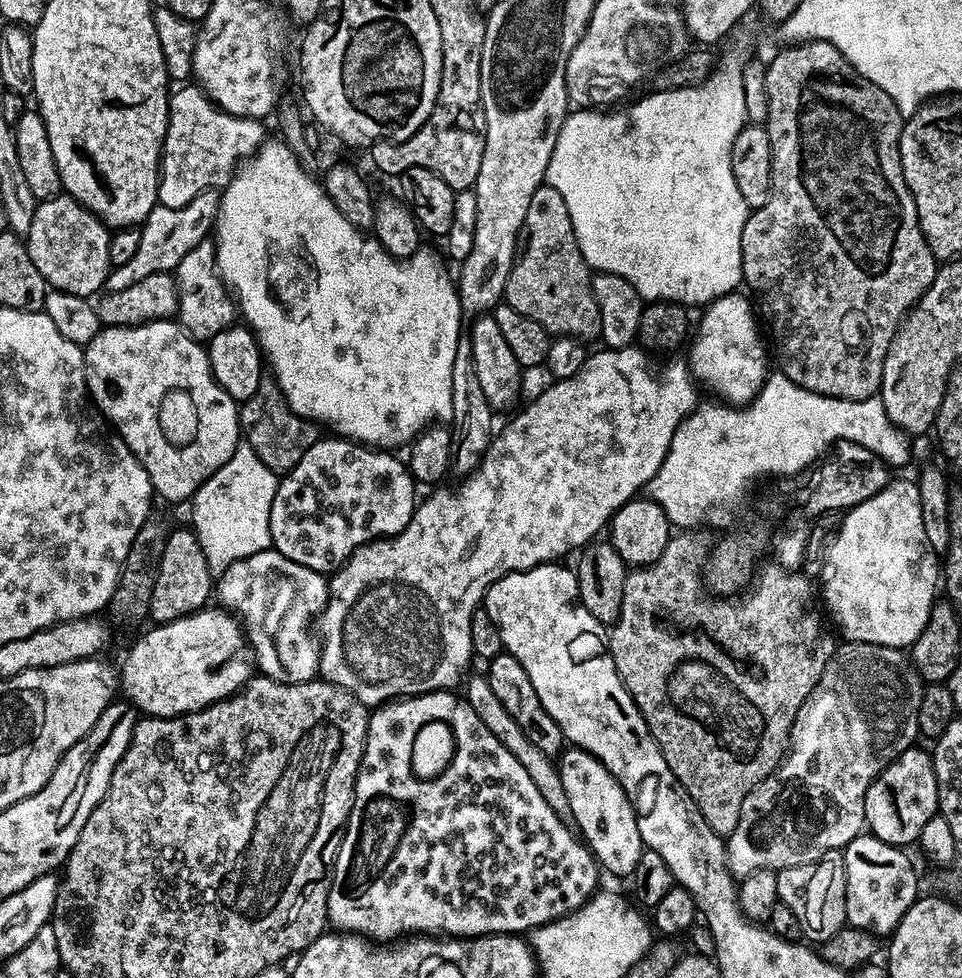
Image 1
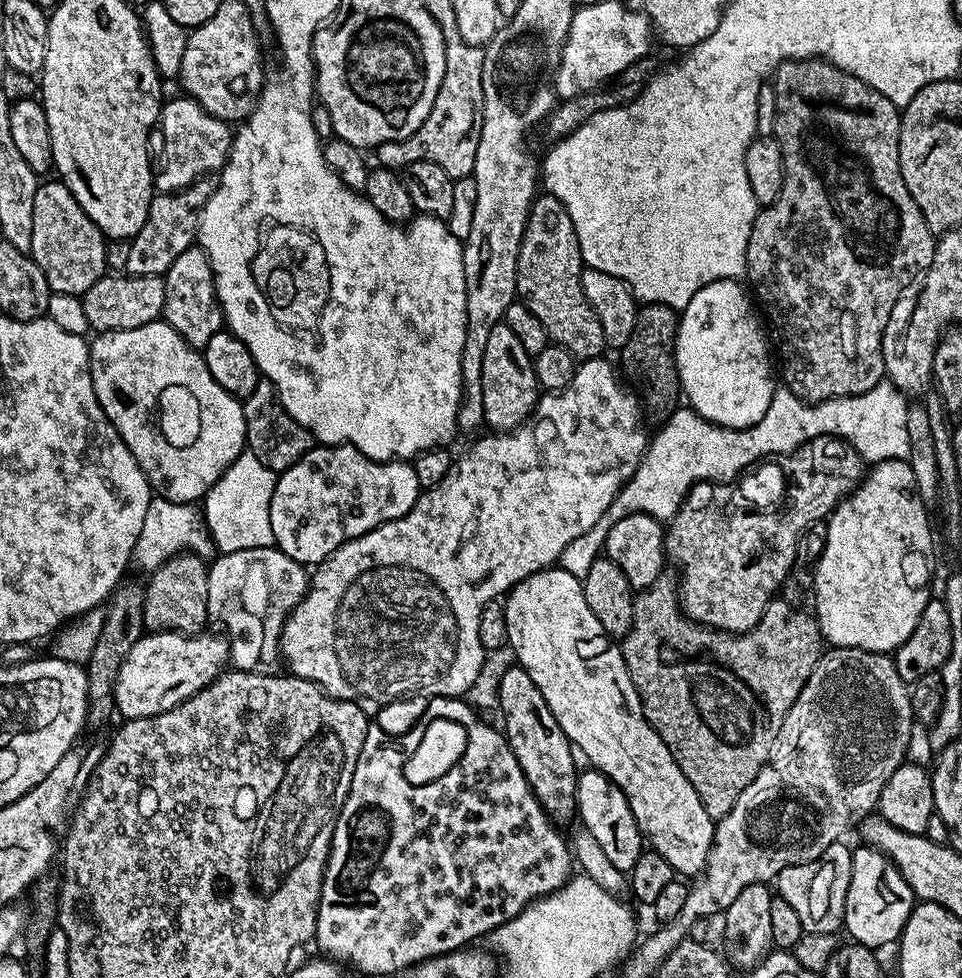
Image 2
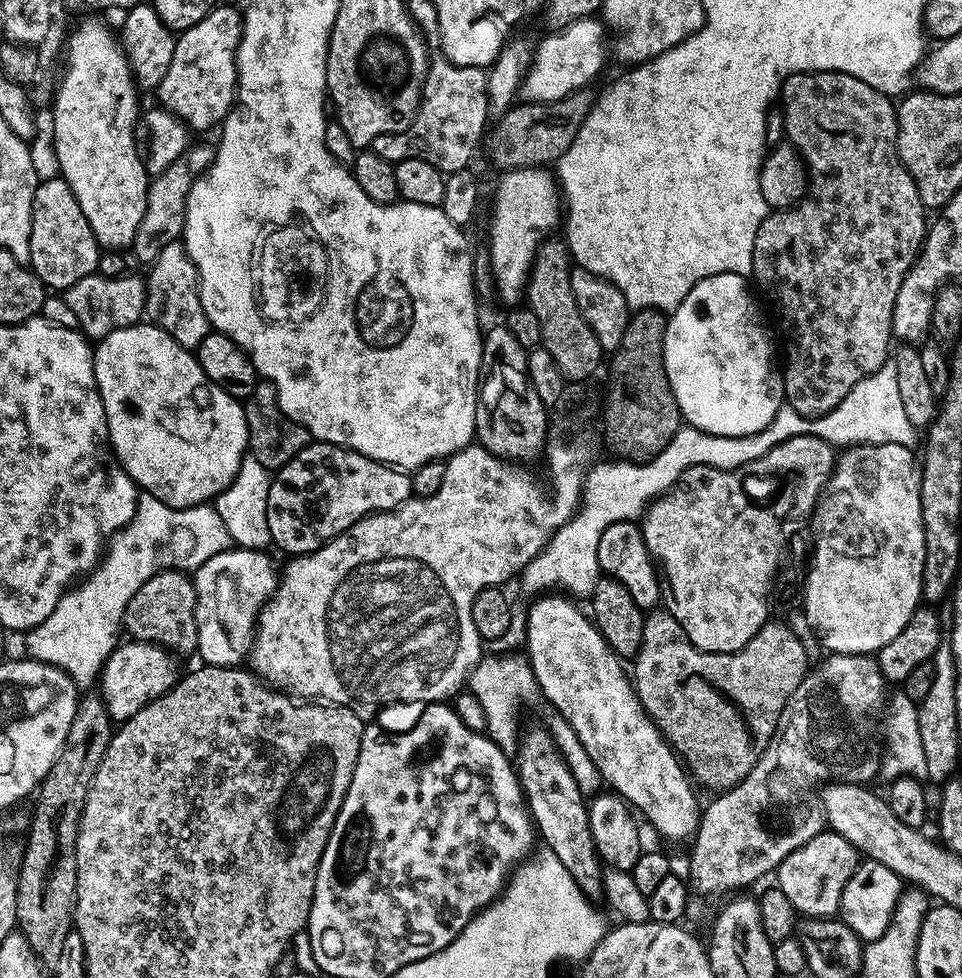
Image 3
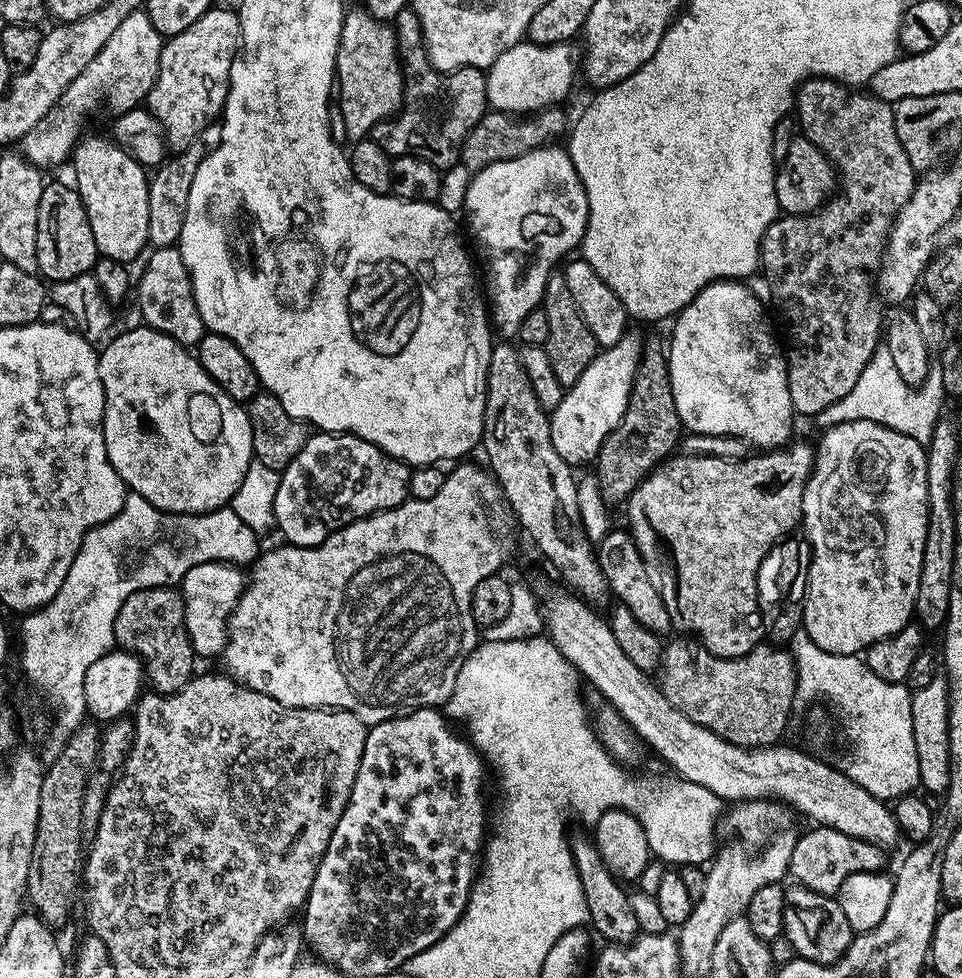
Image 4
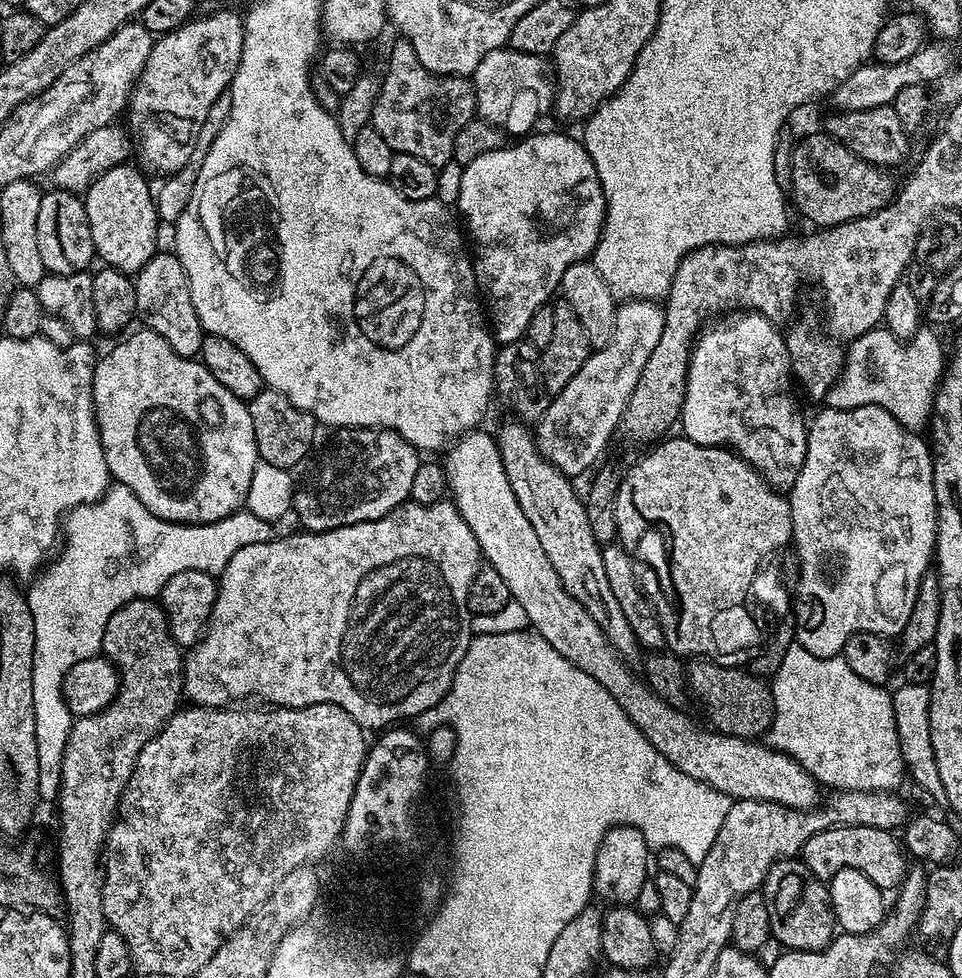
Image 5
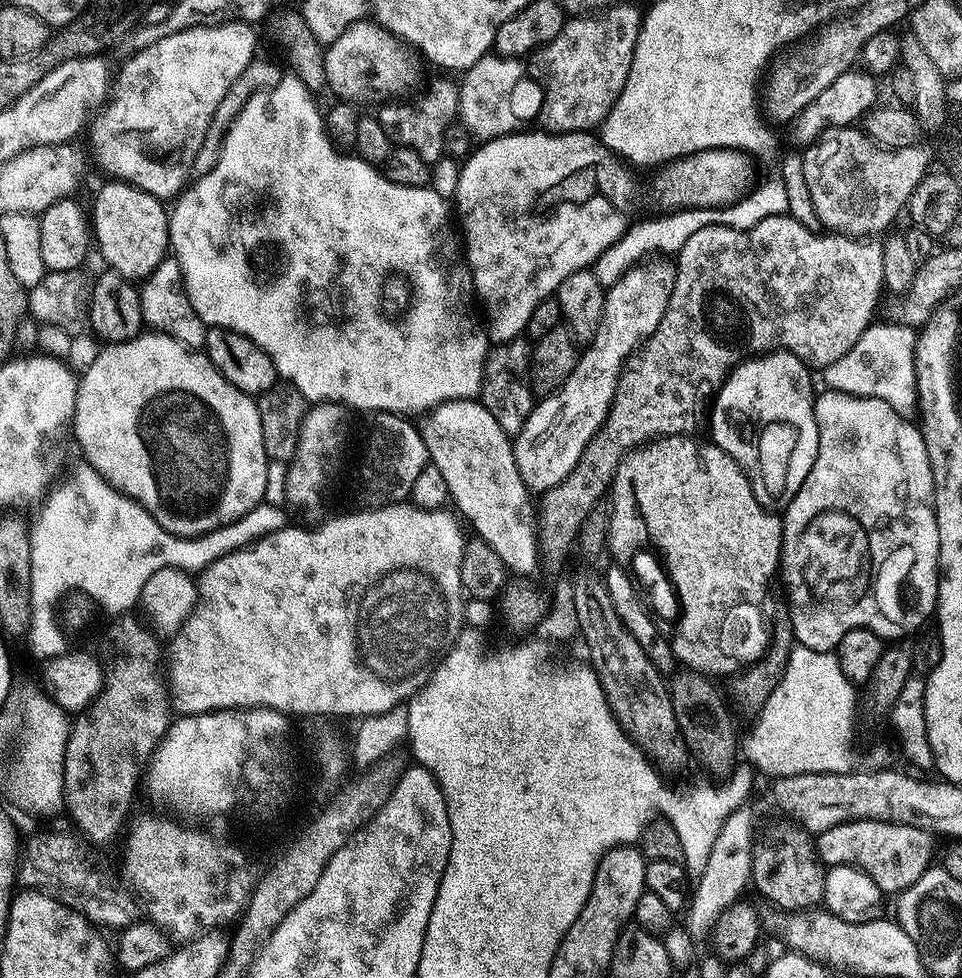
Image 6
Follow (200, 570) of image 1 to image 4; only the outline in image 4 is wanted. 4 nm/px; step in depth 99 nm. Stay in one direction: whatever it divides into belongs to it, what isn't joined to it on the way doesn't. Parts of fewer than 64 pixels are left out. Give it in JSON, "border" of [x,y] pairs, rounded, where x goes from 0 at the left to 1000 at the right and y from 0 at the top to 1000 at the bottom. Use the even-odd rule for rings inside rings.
{"border":[[[182,600],[153,601],[143,603],[127,616],[127,624],[123,624],[123,632],[119,632],[119,648],[121,657],[128,666],[136,667],[150,680],[150,689],[153,698],[159,699],[161,707],[166,710],[184,708],[189,701],[199,697],[202,684],[200,682],[206,678],[204,667],[200,664],[200,657],[193,644],[191,635],[191,612],[187,610],[186,604]]]}

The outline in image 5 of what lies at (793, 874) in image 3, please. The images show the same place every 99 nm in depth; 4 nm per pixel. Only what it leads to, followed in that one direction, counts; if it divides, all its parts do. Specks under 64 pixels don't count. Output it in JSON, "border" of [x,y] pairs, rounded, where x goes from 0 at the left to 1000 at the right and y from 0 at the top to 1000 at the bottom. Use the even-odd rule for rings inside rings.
{"border":[[[895,843],[866,845],[846,853],[846,857],[838,861],[834,878],[838,887],[854,901],[864,900],[867,894],[871,894],[871,890],[887,888],[896,890],[896,894],[900,894],[904,902],[920,910],[927,910],[935,906],[946,887],[942,868],[930,850],[922,851],[913,849],[909,845]]]}

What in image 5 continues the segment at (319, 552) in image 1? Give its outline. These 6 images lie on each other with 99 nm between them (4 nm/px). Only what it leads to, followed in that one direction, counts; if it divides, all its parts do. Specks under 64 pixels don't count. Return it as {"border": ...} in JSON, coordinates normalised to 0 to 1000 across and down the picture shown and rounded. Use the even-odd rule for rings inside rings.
{"border":[[[367,438],[353,454],[349,466],[341,466],[324,483],[316,496],[307,500],[304,524],[312,531],[311,539],[321,544],[342,544],[354,536],[371,536],[377,532],[392,532],[402,524],[409,524],[427,508],[426,497],[430,484],[439,472],[438,463],[404,438]]]}

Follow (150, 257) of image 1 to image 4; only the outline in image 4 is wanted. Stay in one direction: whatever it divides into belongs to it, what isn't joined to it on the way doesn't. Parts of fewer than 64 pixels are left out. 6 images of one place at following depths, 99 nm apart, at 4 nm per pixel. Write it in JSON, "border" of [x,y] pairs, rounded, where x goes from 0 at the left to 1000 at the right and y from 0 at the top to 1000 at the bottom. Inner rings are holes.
{"border":[[[217,125],[200,148],[184,154],[180,162],[172,163],[165,173],[157,177],[154,186],[154,210],[156,211],[156,231],[154,247],[159,255],[177,254],[186,246],[189,239],[189,227],[193,227],[193,207],[198,207],[198,190],[202,190],[202,178],[206,170],[216,161],[219,152],[229,145],[231,126]]]}

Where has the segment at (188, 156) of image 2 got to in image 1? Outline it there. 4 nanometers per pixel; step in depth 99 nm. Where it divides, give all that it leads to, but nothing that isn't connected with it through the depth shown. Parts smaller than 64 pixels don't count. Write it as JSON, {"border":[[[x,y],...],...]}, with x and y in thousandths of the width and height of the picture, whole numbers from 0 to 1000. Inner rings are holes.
{"border":[[[207,88],[184,90],[187,91],[175,99],[175,128],[166,157],[166,189],[162,199],[165,208],[178,213],[193,211],[193,207],[219,192],[231,194],[251,167],[263,160],[277,142],[271,124],[232,115]]]}

